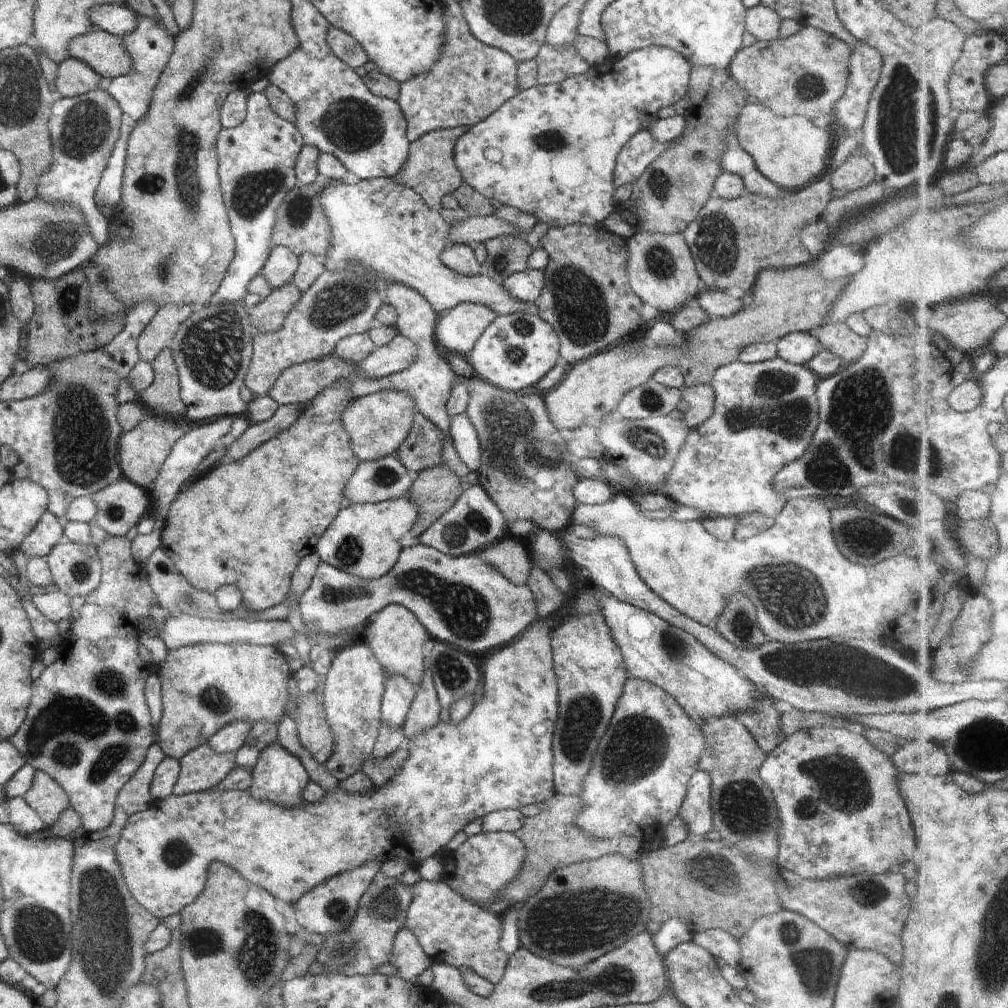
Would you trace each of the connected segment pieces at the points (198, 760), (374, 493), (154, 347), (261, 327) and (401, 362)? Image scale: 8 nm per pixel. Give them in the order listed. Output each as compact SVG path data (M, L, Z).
M208 743L188 751L179 758L179 777L173 794L183 795L218 787L237 765L235 758L235 752L220 754Z
M393 455L378 460L358 463L354 474L344 487L343 496L350 500L350 504L379 503L395 499L410 492L413 485L409 470Z
M192 303L160 307L155 317L137 338L139 360L151 363L159 352L169 348L180 324L196 309L197 306Z
M290 282L279 289L272 290L261 303L248 308L250 318L256 322L254 334L278 332L301 296L302 293L296 285Z
M397 333L392 342L377 347L357 366L368 378L384 378L410 368L416 362L418 352L412 339Z

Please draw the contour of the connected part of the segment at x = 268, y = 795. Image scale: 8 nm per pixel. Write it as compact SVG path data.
M274 743L259 752L256 766L251 770L253 781L249 793L257 799L268 799L286 807L298 807L303 800L303 790L310 782L305 766L298 757L290 754L280 744Z

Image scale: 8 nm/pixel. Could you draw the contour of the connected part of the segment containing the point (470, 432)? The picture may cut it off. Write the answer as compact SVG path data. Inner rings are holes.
M466 413L451 417L450 434L460 459L470 471L477 471L481 465L481 442Z

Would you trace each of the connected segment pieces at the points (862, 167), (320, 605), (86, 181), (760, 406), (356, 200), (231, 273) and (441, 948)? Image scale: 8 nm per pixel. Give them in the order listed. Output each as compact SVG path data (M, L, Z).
M849 157L840 167L829 176L829 181L834 189L841 192L846 190L863 189L868 186L875 177L875 168L864 157Z
M420 543L402 549L392 570L377 579L364 580L342 572L328 563L320 563L309 589L299 598L298 606L310 635L336 638L349 631L356 631L352 635L361 634L369 616L390 603L411 610L432 639L448 643L452 647L474 655L480 670L484 669L485 662L492 653L494 654L492 648L498 648L499 644L508 644L518 634L524 634L525 629L540 618L535 594L527 584L517 585L509 581L504 574L500 574L500 570L477 553L451 557L434 547Z
M98 88L77 97L57 96L51 108L51 117L47 124L55 163L52 164L46 174L39 178L37 194L46 202L70 201L73 205L76 205L83 212L89 231L100 246L109 240L107 226L110 225L110 222L99 211L95 202L95 192L119 137L122 114L122 109L116 99L108 91Z
M778 356L759 363L740 362L738 359L722 365L713 374L714 411L706 422L689 430L687 441L676 459L669 479L661 486L652 487L680 505L701 510L707 516L742 517L761 514L775 519L782 510L785 497L772 490L772 480L787 464L799 459L811 443L819 425L819 402L816 398L818 377L806 365L786 362Z
M394 177L331 181L319 192L319 201L324 216L328 219L331 247L321 257L325 270L348 271L359 277L368 278L368 284L380 294L383 302L388 285L400 283L421 294L436 314L452 310L463 302L478 303L491 308L498 315L525 312L526 303L514 298L500 283L486 273L467 277L445 267L439 254L449 244L449 224L440 213L430 210L422 197L410 187L399 183Z
M263 92L249 94L246 116L238 126L220 129L217 138L218 174L235 238L235 255L215 292L215 302L208 304L236 303L248 294L250 281L261 272L274 246L271 234L276 209L288 191L298 186L295 164L304 145L298 127L276 116Z
M421 879L410 888L412 902L405 926L412 931L424 952L434 962L471 968L493 985L498 984L508 960L508 954L499 947L503 931L501 916L467 901L441 880Z

